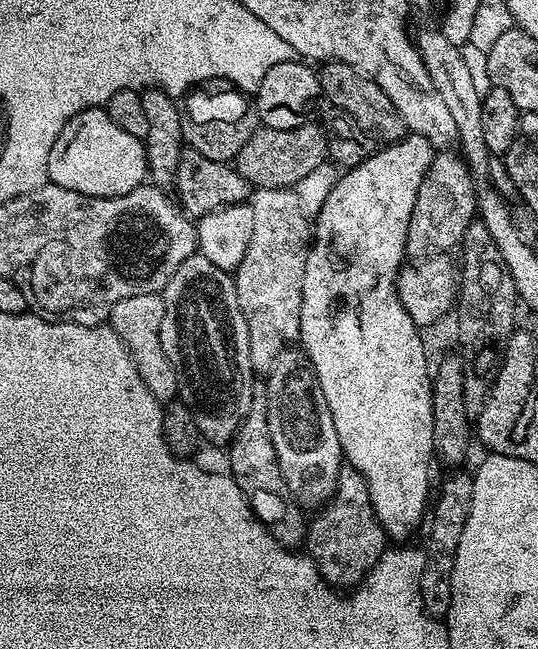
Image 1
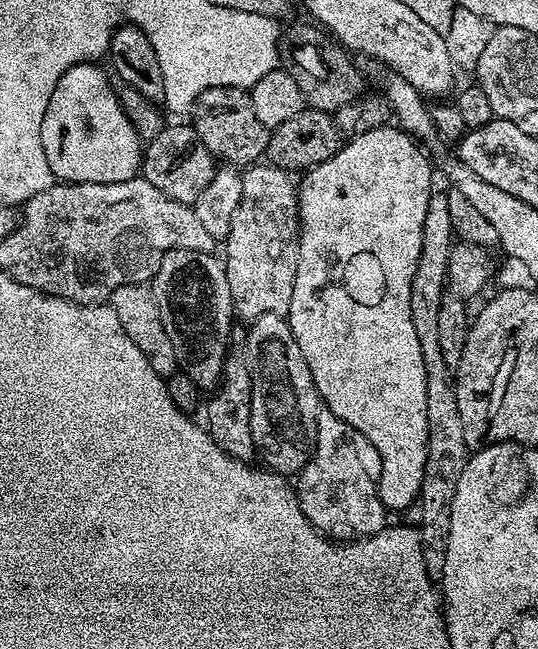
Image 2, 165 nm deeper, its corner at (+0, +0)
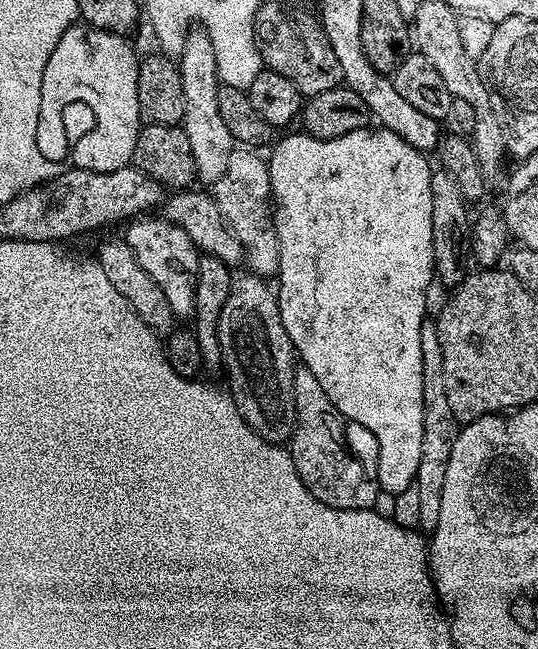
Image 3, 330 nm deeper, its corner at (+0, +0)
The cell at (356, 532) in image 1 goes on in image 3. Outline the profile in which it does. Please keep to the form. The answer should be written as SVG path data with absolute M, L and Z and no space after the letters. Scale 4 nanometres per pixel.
M303 366L294 374L294 394L296 395L296 432L290 441L290 451L298 478L306 482L306 488L318 502L338 510L362 510L372 508L378 497L378 485L368 472L352 457L348 444L344 441L345 421L337 412L334 402L326 398L318 378Z

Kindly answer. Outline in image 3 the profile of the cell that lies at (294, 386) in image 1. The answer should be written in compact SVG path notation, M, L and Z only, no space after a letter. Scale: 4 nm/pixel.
M255 274L237 275L230 286L222 318L218 318L218 342L222 346L222 372L228 375L226 387L236 403L236 412L243 423L249 424L262 438L275 444L287 445L296 432L296 395L294 374L298 367L296 350L282 326L280 301L277 293L268 289L269 281Z

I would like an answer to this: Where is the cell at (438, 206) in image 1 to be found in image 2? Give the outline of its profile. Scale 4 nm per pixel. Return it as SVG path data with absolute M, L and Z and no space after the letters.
M433 194L426 206L426 222L422 232L422 254L414 282L410 288L410 318L414 322L414 334L418 334L418 346L422 346L422 366L426 366L426 418L428 419L428 453L424 477L418 497L420 508L420 541L422 558L426 558L426 570L433 582L439 581L446 566L444 541L450 530L450 506L458 478L468 461L470 450L462 435L462 418L458 418L458 398L454 376L442 358L442 346L438 342L438 309L446 294L448 284L448 259L452 253L454 233L450 226L450 206L444 194Z

